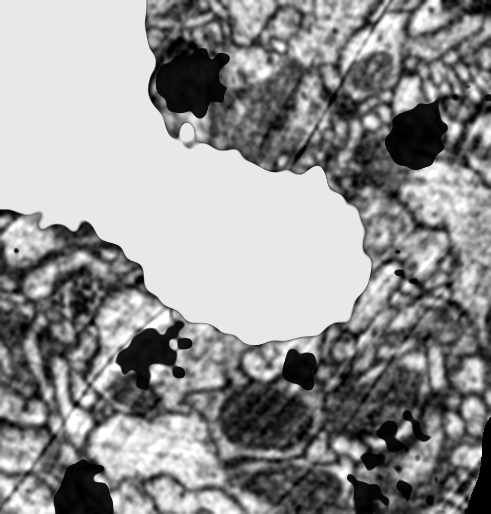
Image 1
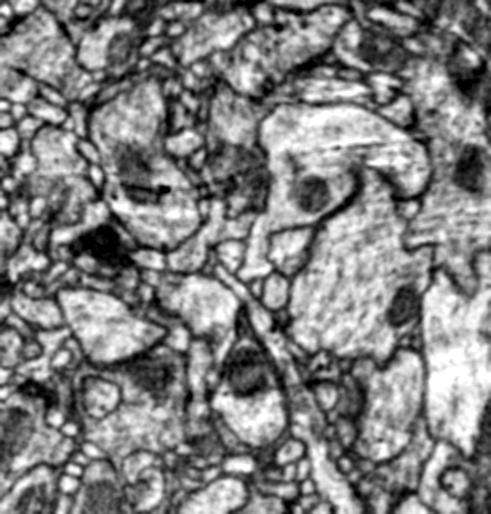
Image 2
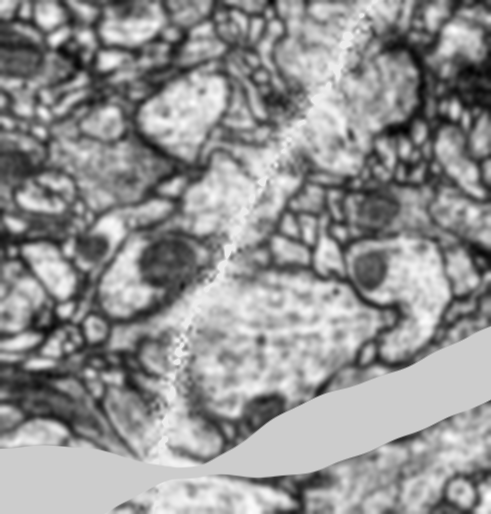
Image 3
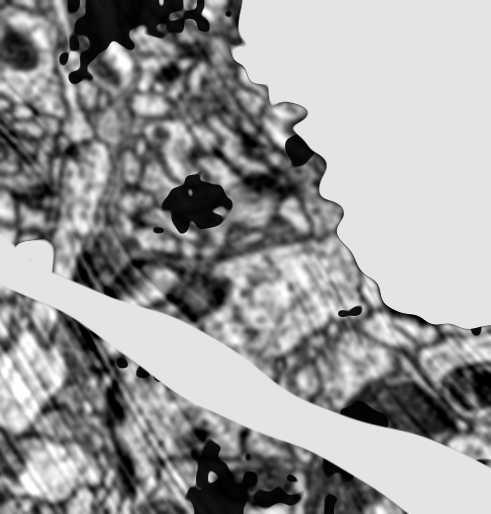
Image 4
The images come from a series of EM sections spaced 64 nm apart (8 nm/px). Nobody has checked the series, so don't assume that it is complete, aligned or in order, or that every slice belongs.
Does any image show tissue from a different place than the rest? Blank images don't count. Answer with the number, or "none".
4

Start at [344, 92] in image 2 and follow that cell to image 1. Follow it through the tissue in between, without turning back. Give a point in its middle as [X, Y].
[376, 287]

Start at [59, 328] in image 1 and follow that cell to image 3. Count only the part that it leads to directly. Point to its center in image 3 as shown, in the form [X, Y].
[151, 359]

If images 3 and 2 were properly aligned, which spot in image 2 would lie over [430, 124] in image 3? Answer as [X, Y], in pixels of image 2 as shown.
[164, 79]

